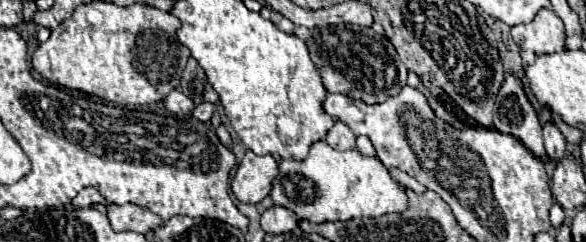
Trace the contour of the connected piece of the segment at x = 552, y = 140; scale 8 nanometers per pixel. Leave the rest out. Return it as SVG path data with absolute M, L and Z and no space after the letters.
M552 122L544 126L544 146L546 146L546 154L550 156L550 160L554 162L562 160L564 150L566 150L566 140Z

